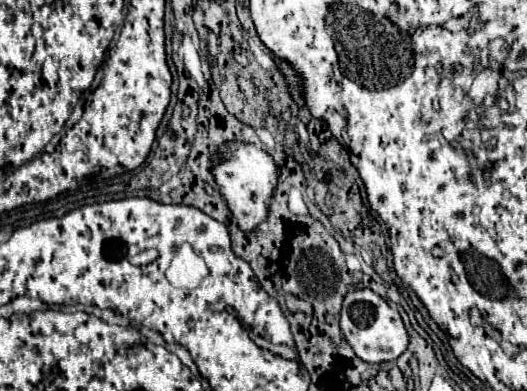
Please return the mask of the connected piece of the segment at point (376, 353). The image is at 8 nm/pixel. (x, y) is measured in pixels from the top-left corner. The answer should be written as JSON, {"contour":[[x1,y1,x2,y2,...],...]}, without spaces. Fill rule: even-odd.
{"contour":[[369,288,353,290,343,296,341,332,353,352,365,362,391,362,399,358,409,344,409,336,405,332,399,312]]}

